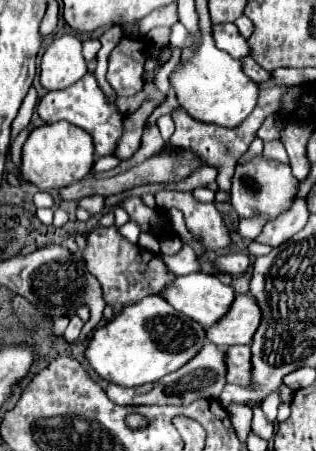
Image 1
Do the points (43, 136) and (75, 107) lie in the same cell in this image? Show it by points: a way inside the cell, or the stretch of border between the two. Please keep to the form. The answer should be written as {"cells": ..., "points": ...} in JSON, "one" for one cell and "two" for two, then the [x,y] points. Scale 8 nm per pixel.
{"cells":"two","points":[[45,123],[52,124],[53,122],[66,120],[88,132],[93,139],[95,157]]}

